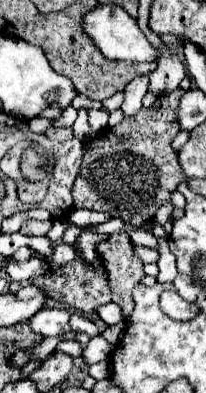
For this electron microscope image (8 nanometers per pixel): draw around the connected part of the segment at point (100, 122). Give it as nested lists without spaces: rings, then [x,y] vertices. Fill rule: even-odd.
[[[89,110],[88,123],[95,132],[103,131],[107,127],[107,113],[102,110]]]

